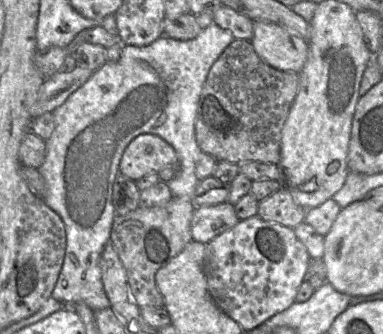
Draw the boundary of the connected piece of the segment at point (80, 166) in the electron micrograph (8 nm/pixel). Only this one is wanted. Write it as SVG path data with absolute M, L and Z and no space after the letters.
M213 22L192 40L180 41L162 36L143 47L124 45L117 62L107 62L97 69L84 85L52 112L55 128L45 141L45 160L38 168L46 183L45 195L41 198L60 216L66 231L64 262L52 298L64 306L84 302L93 311L111 307L103 287L99 259L105 246L111 242L116 218L112 201L113 186L120 174L123 153L133 139L142 134L154 134L169 143L178 155L182 174L166 184L174 197L193 199L200 182L195 173L196 164L202 153L195 137L198 103L211 67L234 40L230 31Z

